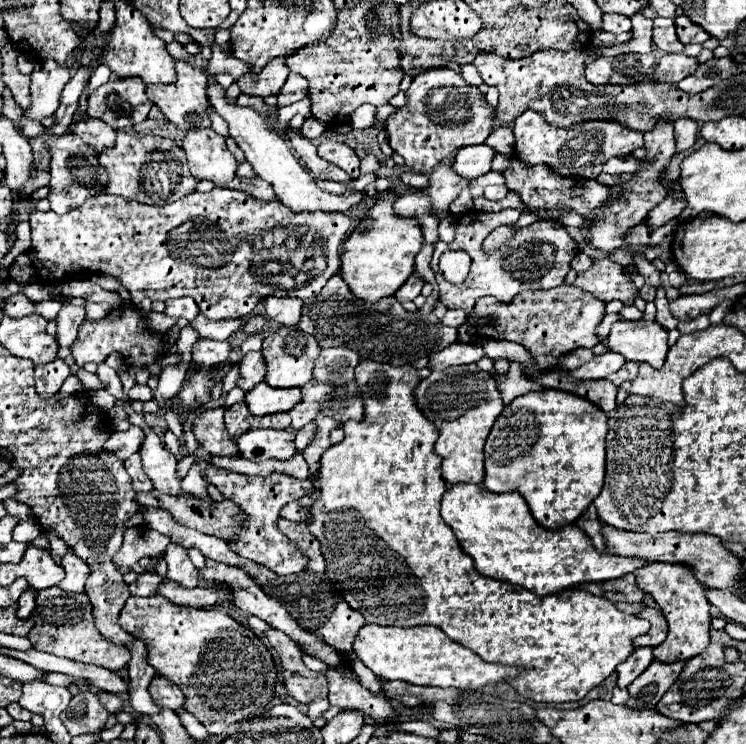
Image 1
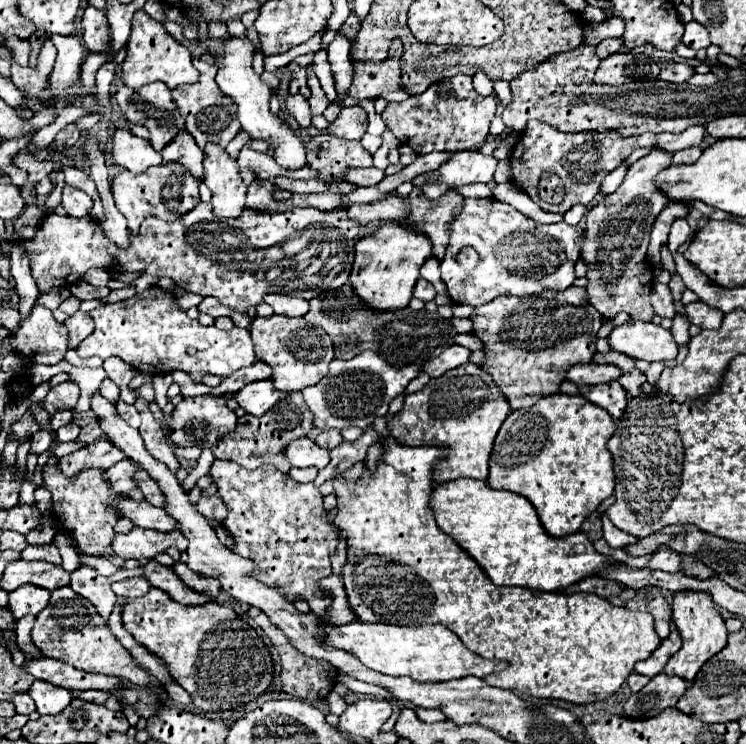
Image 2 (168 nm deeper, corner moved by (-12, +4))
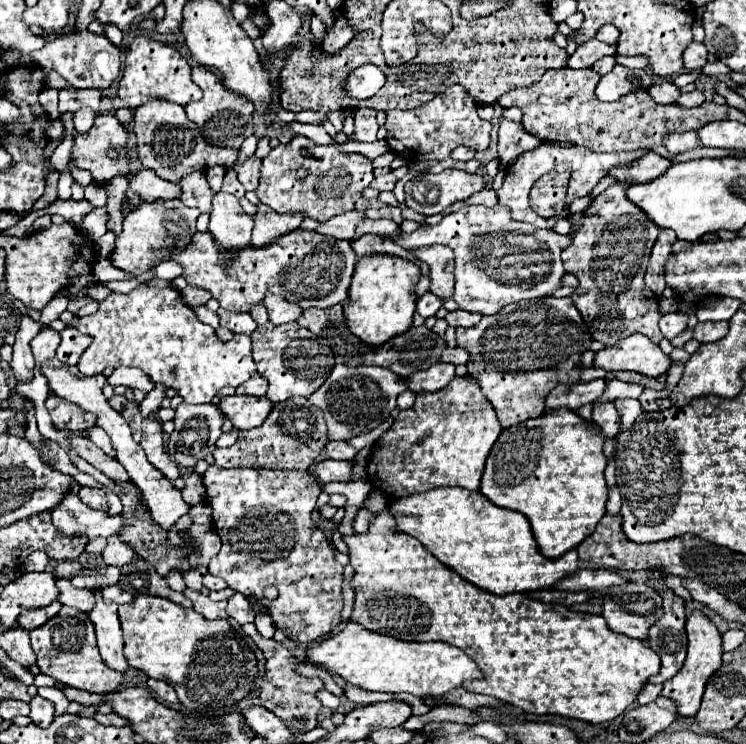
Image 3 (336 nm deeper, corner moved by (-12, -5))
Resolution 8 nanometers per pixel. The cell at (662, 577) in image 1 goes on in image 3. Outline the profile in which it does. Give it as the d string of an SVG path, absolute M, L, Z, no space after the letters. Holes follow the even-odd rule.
M700 609L692 611L692 615L688 615L686 619L686 635L688 635L688 655L686 661L682 665L682 669L664 683L662 695L670 697L676 701L678 705L678 715L682 717L694 717L696 709L700 707L702 701L702 693L704 693L704 685L708 681L708 677L722 665L722 635L716 629L716 625L712 623L710 617L706 617Z

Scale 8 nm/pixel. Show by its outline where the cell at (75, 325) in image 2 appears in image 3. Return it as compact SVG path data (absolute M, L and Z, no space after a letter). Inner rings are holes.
M66 327L60 335L62 335L62 343L58 345L56 357L66 365L76 365L80 355L86 351L88 343L92 343L92 337L78 333L76 327Z

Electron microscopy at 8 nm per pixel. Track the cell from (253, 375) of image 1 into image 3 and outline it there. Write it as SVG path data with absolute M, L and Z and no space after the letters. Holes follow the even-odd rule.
M256 373L252 379L248 379L246 383L236 387L236 395L256 395L256 397L262 397L262 395L266 395L266 389L268 389L268 381L264 381L264 377L260 377Z

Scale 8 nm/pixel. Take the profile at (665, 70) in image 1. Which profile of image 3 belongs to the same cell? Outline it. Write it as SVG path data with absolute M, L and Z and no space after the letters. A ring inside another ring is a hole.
M660 81L654 83L648 93L656 103L672 103L680 97L680 87L676 87L672 81Z

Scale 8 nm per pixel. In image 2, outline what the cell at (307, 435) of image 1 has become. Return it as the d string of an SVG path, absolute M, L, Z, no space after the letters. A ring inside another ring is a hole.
M324 430L316 436L316 444L326 450L332 450L338 444L342 444L342 434L340 434L340 430Z

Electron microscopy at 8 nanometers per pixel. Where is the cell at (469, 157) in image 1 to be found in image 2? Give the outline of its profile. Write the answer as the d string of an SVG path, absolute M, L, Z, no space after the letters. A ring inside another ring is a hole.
M476 150L456 152L448 162L444 162L436 172L420 174L412 180L414 188L418 188L426 198L436 200L444 196L448 190L458 188L462 184L472 182L490 182L496 170L496 158L484 156Z

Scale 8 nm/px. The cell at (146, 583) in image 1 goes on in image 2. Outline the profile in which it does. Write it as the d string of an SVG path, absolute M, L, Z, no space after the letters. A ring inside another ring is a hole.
M126 578L126 580L122 580L122 582L112 584L114 594L120 596L120 598L144 596L144 594L148 592L148 588L150 588L150 584L148 584L148 580L144 580L144 578Z

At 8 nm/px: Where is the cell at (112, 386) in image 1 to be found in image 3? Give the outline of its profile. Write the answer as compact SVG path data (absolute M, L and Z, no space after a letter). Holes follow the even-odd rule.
M148 417L142 421L142 439L140 439L140 445L146 451L148 461L158 471L162 471L170 481L174 481L174 479L180 477L180 471L178 471L176 461L172 461L168 457L166 449L164 449L164 437L162 437L160 421L148 419Z

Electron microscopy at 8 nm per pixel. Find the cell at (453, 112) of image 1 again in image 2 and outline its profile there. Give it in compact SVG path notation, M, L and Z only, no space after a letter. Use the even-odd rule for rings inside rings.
M466 74L452 76L438 84L432 84L424 94L410 96L404 102L390 102L382 112L382 120L400 140L416 154L428 154L434 150L460 152L474 150L476 144L488 140L488 128L496 114L496 98L482 98L472 88L472 78Z

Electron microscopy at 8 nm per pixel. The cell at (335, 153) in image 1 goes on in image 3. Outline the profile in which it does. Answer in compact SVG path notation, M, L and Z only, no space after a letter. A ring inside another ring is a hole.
M294 135L290 143L280 143L274 147L270 155L262 159L260 173L262 175L256 195L264 205L278 213L300 211L318 221L352 211L354 203L362 197L362 189L366 189L374 179L372 163L368 157L360 153L340 153L332 145L316 145L304 135ZM302 149L306 149L308 155L302 155ZM302 167L308 171L304 179L298 177L298 169Z

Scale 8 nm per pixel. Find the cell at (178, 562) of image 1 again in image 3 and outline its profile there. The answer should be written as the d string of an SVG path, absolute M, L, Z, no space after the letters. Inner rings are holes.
M184 589L182 591L186 599L194 603L194 611L200 613L206 619L226 619L226 601L212 601L208 595L194 591L194 589Z

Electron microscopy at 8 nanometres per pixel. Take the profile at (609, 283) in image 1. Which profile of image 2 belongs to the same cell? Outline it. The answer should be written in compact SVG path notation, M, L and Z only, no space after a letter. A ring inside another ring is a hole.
M652 148L652 152L634 162L620 188L604 196L584 218L584 244L580 258L586 266L596 266L598 272L588 272L588 304L592 304L604 318L614 318L618 312L630 314L634 320L652 322L654 310L650 304L652 272L646 262L646 248L656 216L668 204L668 198L654 186L654 176L672 164L672 154Z

